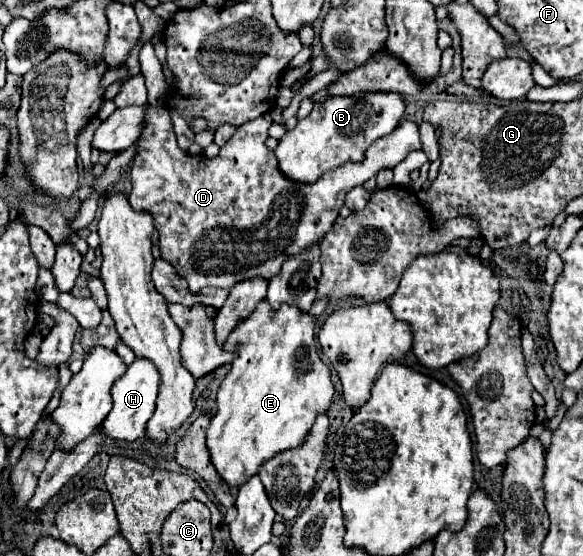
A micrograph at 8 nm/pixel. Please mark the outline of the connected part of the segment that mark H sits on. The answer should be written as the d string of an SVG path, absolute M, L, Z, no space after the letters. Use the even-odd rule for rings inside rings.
M137 357L127 367L125 375L119 377L117 383L113 385L113 409L105 417L105 423L103 423L107 437L123 439L123 441L135 441L135 439L143 437L147 421L151 419L155 405L157 405L159 387L161 387L161 375L159 375L157 367L153 365L153 361L145 359L145 357Z

